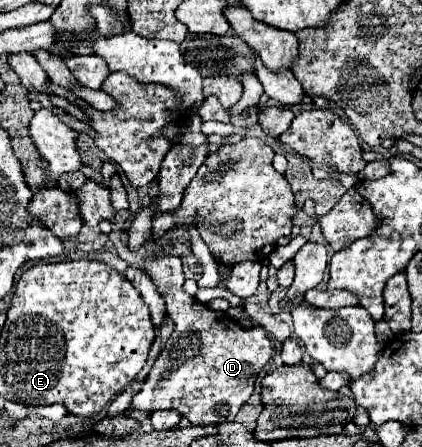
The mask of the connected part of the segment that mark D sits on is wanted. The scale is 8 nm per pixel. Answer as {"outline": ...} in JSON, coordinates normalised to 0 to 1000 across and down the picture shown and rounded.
{"outline":[[[382,562],[367,570],[344,575],[344,606],[363,620],[363,633],[372,638],[377,655],[391,669],[396,682],[396,705],[410,714],[415,736],[372,799],[358,834],[348,839],[339,870],[315,888],[315,911],[320,915],[344,915],[344,919],[386,919],[386,915],[410,915],[424,919],[434,933],[443,933],[457,951],[519,951],[552,942],[566,911],[595,888],[600,861],[604,861],[604,839],[633,817],[633,808],[647,794],[642,763],[633,754],[633,740],[623,732],[571,732],[557,714],[547,714],[528,696],[505,696],[495,682],[467,673],[467,664],[453,664],[434,647],[434,602],[429,602],[429,579]]]}

